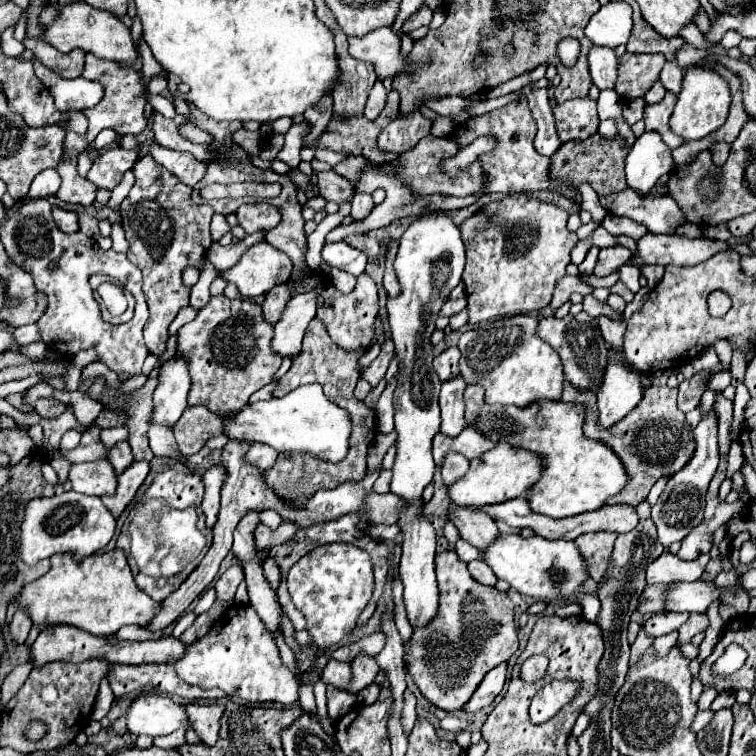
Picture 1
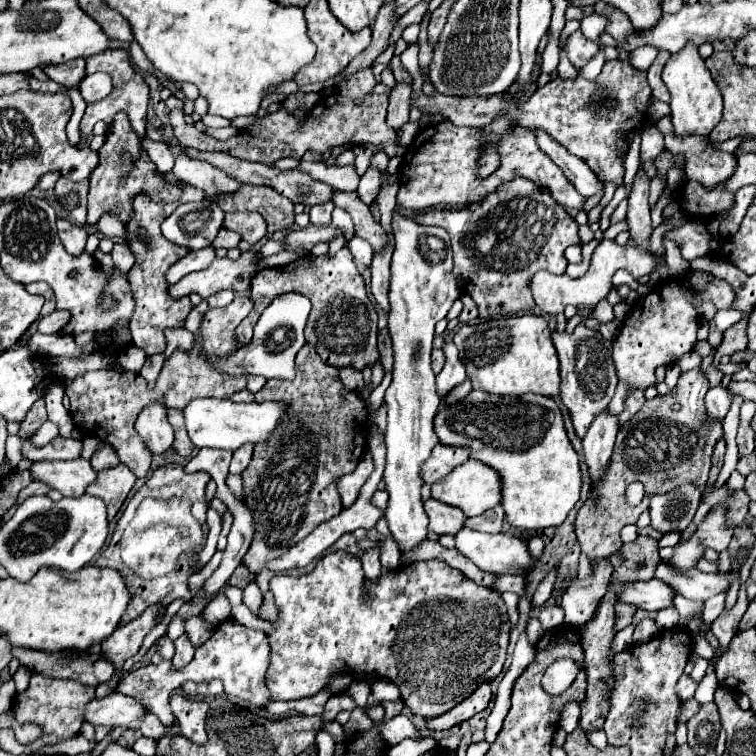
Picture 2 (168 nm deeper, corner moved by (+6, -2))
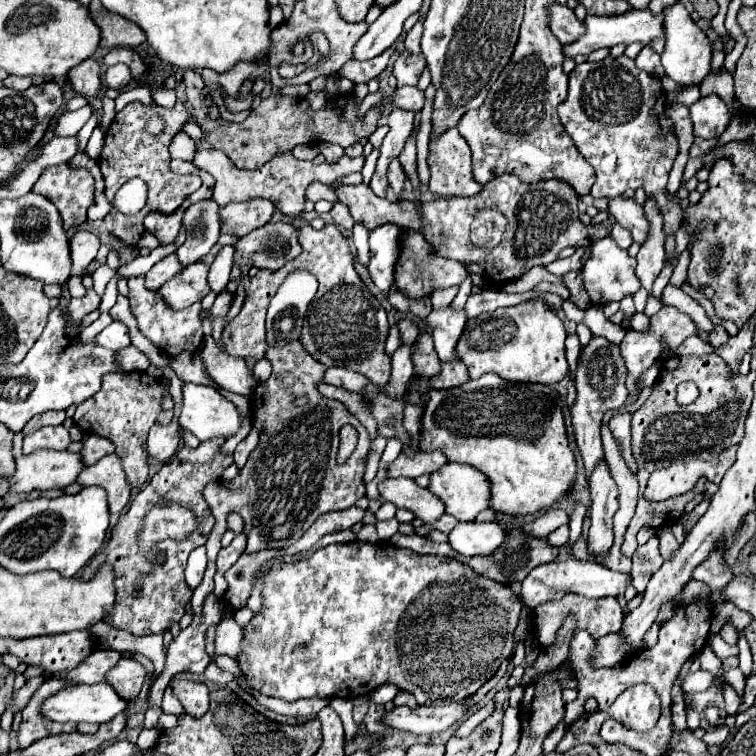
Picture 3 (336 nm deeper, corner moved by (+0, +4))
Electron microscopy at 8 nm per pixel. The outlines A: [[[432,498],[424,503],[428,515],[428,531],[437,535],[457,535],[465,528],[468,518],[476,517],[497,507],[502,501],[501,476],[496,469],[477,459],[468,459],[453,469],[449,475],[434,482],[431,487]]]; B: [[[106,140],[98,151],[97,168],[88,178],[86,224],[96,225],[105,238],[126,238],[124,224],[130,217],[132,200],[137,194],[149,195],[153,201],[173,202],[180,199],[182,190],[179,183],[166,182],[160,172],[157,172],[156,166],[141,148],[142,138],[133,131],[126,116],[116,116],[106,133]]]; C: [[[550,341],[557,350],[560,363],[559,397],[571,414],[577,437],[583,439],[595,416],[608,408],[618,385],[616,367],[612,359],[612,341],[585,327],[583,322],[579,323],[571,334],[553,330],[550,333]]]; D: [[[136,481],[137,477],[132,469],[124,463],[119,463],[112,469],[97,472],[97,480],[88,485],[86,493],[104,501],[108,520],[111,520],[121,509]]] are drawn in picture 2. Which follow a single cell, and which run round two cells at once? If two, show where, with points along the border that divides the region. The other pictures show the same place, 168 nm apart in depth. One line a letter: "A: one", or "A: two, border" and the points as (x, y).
A: two, border (431, 498), (457, 506), (468, 517)
B: two, border (96, 224), (107, 211), (111, 211), (123, 224)
C: one
D: one

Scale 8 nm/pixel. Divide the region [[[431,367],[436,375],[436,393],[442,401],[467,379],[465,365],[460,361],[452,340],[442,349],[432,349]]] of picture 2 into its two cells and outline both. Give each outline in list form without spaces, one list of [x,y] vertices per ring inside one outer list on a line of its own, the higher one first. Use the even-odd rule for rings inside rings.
[[[452,340],[445,344],[443,351],[446,357],[445,366],[436,376],[436,393],[442,401],[467,379],[465,365],[460,361],[457,347]]]
[[[432,349],[431,352],[431,367],[433,368],[433,372],[437,376],[440,371],[442,371],[443,366],[445,366],[445,353],[442,349]]]

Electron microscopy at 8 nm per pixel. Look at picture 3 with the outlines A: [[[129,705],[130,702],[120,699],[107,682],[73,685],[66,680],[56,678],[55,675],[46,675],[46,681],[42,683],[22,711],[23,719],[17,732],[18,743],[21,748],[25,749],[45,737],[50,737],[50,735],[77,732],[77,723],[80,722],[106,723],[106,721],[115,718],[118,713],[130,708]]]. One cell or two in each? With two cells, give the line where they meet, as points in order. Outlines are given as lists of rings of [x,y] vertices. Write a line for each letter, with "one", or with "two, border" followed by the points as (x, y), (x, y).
A: two, border (70, 684), (49, 694), (39, 704), (39, 712), (52, 721), (72, 721), (76, 724)

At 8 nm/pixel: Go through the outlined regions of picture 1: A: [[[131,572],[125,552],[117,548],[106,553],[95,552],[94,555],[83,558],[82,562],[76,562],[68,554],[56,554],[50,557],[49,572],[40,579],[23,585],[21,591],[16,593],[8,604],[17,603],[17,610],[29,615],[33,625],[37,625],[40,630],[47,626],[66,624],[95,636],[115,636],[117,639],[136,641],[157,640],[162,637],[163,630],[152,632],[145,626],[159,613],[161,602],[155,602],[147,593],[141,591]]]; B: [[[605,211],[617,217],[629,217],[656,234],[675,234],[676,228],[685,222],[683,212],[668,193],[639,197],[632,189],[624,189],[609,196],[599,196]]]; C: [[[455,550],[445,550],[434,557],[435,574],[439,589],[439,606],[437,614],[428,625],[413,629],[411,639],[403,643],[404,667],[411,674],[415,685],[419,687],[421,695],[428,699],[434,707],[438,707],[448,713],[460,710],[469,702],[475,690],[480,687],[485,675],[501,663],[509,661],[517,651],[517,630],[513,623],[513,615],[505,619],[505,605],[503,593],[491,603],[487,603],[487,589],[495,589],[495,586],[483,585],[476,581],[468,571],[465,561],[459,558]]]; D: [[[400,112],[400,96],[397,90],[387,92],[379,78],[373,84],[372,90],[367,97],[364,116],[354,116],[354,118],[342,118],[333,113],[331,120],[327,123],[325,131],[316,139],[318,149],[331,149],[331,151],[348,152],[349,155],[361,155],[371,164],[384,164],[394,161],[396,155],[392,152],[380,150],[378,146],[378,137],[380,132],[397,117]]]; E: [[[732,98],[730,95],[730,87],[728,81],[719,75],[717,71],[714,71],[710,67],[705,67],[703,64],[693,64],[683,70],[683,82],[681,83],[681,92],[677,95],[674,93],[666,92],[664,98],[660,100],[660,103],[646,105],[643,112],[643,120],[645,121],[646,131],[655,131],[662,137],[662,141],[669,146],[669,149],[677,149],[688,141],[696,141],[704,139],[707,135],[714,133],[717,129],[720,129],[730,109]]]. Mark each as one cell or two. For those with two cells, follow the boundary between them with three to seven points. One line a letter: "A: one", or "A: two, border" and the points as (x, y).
A: two, border (144, 627), (139, 625), (122, 625), (114, 635)
B: one
C: one
D: two, border (388, 92), (385, 97), (384, 106), (375, 118), (370, 119), (364, 116)
E: two, border (677, 95), (669, 117), (669, 127), (687, 141)

